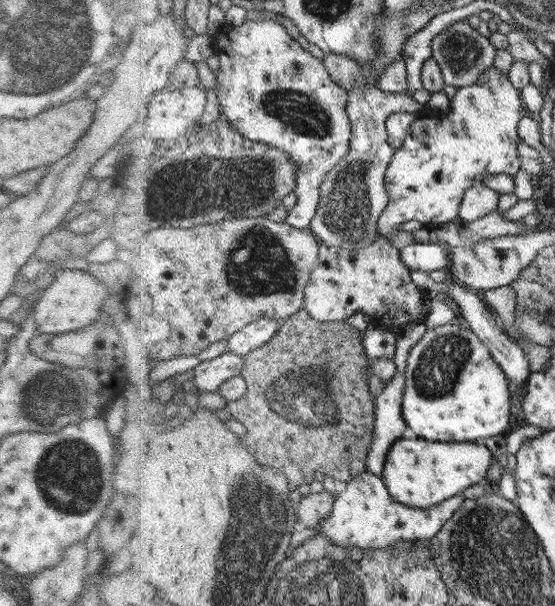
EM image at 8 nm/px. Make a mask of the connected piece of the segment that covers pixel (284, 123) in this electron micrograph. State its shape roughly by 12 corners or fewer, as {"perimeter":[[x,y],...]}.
{"perimeter":[[276,18],[216,37],[220,110],[298,163],[310,230],[352,151],[349,89]]}

